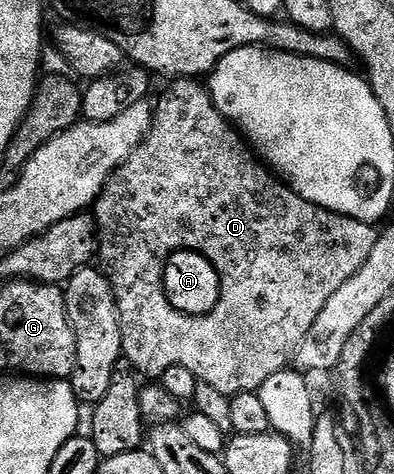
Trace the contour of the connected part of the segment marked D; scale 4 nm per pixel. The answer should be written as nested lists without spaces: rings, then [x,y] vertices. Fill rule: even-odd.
[[[180,78],[174,83],[168,98],[163,98],[153,110],[153,121],[147,139],[135,149],[119,166],[107,181],[107,186],[99,193],[99,198],[93,207],[93,221],[97,227],[97,258],[101,269],[111,282],[115,293],[115,303],[119,309],[121,324],[121,340],[123,341],[123,358],[135,367],[144,379],[159,380],[169,368],[189,368],[193,376],[200,382],[209,384],[209,388],[217,388],[217,392],[228,396],[236,394],[254,394],[259,391],[269,376],[274,376],[292,365],[295,353],[301,348],[305,336],[309,336],[309,328],[313,328],[313,320],[321,316],[321,308],[329,304],[333,292],[357,272],[375,247],[377,230],[370,222],[353,220],[344,214],[321,208],[309,200],[305,200],[297,192],[293,192],[286,182],[280,180],[260,159],[256,151],[245,141],[222,112],[215,107],[211,99],[211,91],[202,81],[193,78]],[[178,250],[195,250],[204,254],[217,268],[221,276],[221,300],[217,300],[217,308],[208,314],[186,314],[177,312],[163,291],[163,269],[171,254]]]

